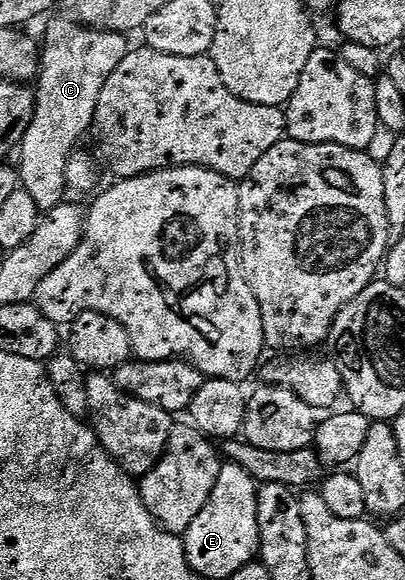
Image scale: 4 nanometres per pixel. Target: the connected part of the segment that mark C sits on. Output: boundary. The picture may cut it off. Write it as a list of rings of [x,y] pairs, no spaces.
[[[73,18],[54,20],[46,28],[46,37],[40,40],[40,71],[36,77],[34,98],[34,117],[17,149],[19,164],[16,171],[21,191],[32,194],[39,213],[45,214],[60,206],[67,199],[66,171],[72,154],[79,151],[82,135],[89,133],[94,126],[96,102],[100,102],[100,90],[104,82],[112,78],[112,70],[124,62],[127,52],[131,51],[127,37],[120,32],[101,32],[98,28],[88,28]]]

